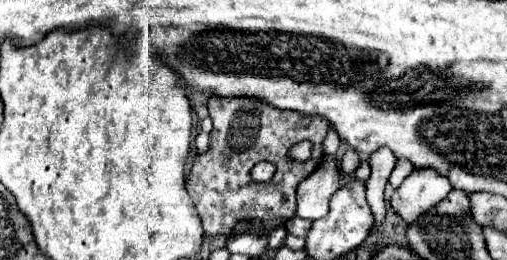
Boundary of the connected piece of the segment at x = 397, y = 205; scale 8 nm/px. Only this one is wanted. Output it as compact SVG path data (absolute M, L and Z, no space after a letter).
M413 168L403 184L395 188L391 206L405 222L415 222L437 202L441 202L449 192L449 180L445 180L445 176L441 176L435 168Z

